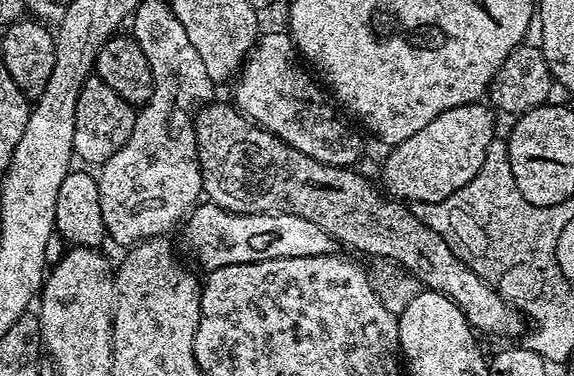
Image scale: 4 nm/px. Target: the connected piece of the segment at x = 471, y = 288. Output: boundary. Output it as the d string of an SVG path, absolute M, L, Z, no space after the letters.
M210 102L197 109L193 125L195 126L195 134L197 135L197 157L199 158L199 166L201 167L201 191L207 197L208 203L217 204L223 210L228 212L238 212L239 214L263 214L270 212L271 214L296 214L299 218L307 218L307 222L315 222L315 226L321 227L322 230L327 230L327 234L331 234L333 240L340 245L349 248L354 248L357 252L366 252L369 256L386 256L389 260L394 260L394 265L400 266L414 281L420 282L428 291L438 292L447 298L451 298L451 302L455 302L455 306L459 306L459 310L463 310L463 314L467 318L467 322L472 326L474 333L482 334L486 332L489 336L517 336L524 337L527 331L527 321L522 316L521 311L513 304L505 301L499 293L492 288L485 280L481 280L474 274L467 265L459 260L448 248L447 242L431 228L430 225L424 223L420 215L416 211L414 213L407 208L400 199L390 198L380 187L378 189L369 180L364 180L359 173L353 172L352 167L336 168L330 164L323 162L315 162L315 158L307 158L307 154L303 154L299 150L295 150L287 142L283 142L275 134L271 134L266 128L260 128L258 124L248 120L244 114L237 111L232 103L217 104L218 102Z

